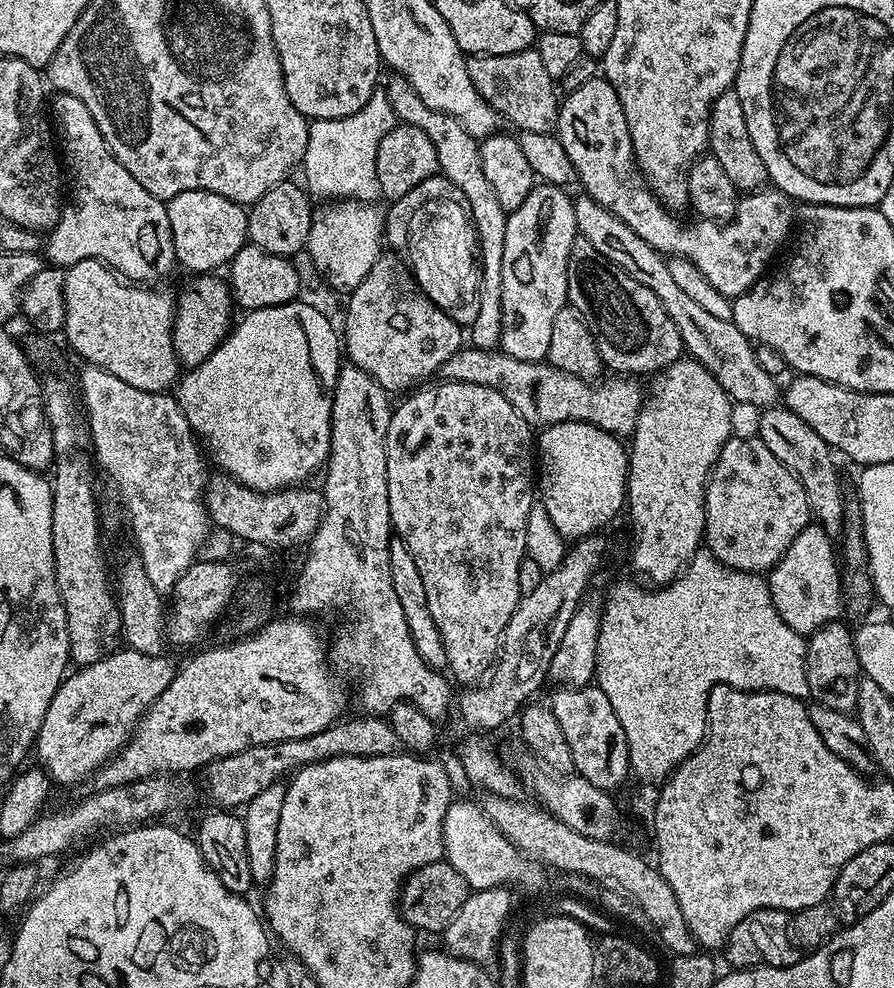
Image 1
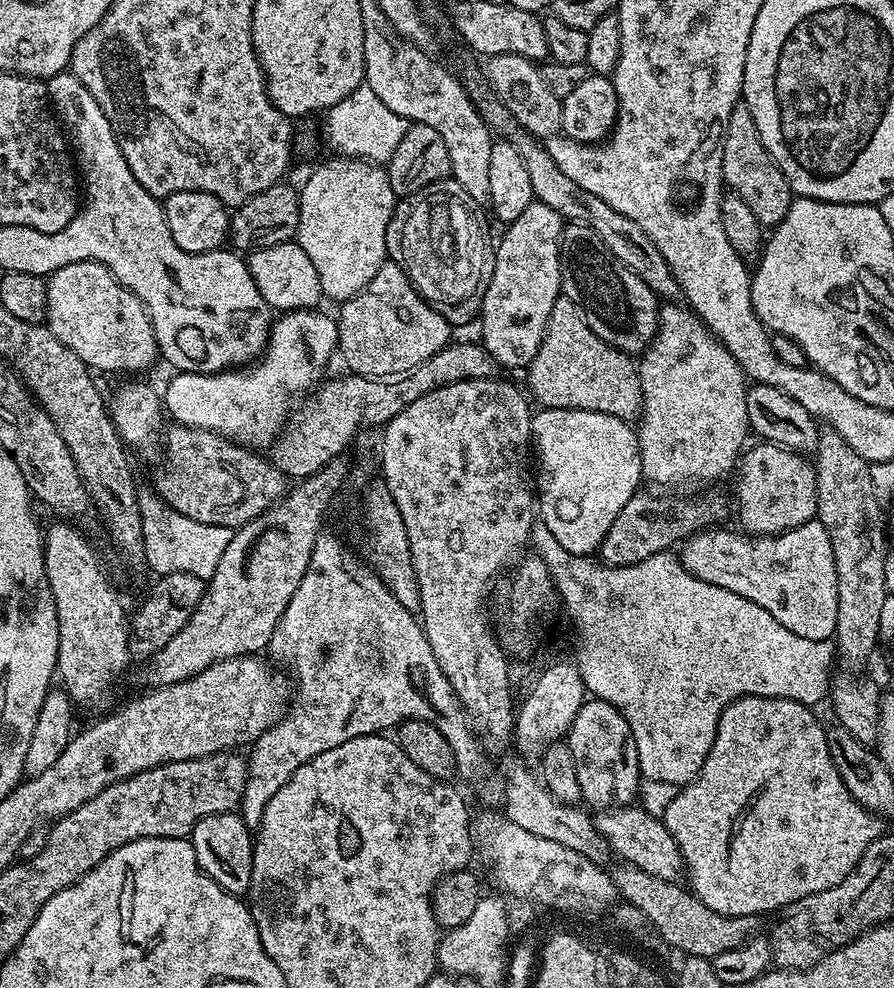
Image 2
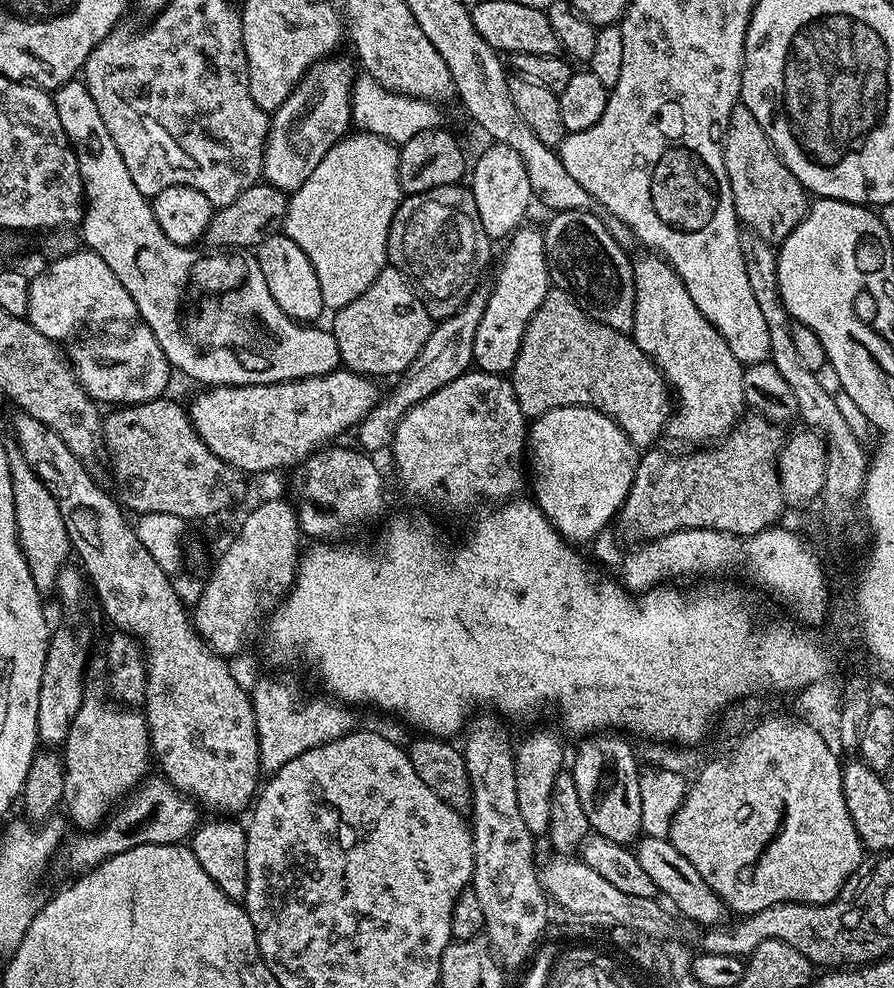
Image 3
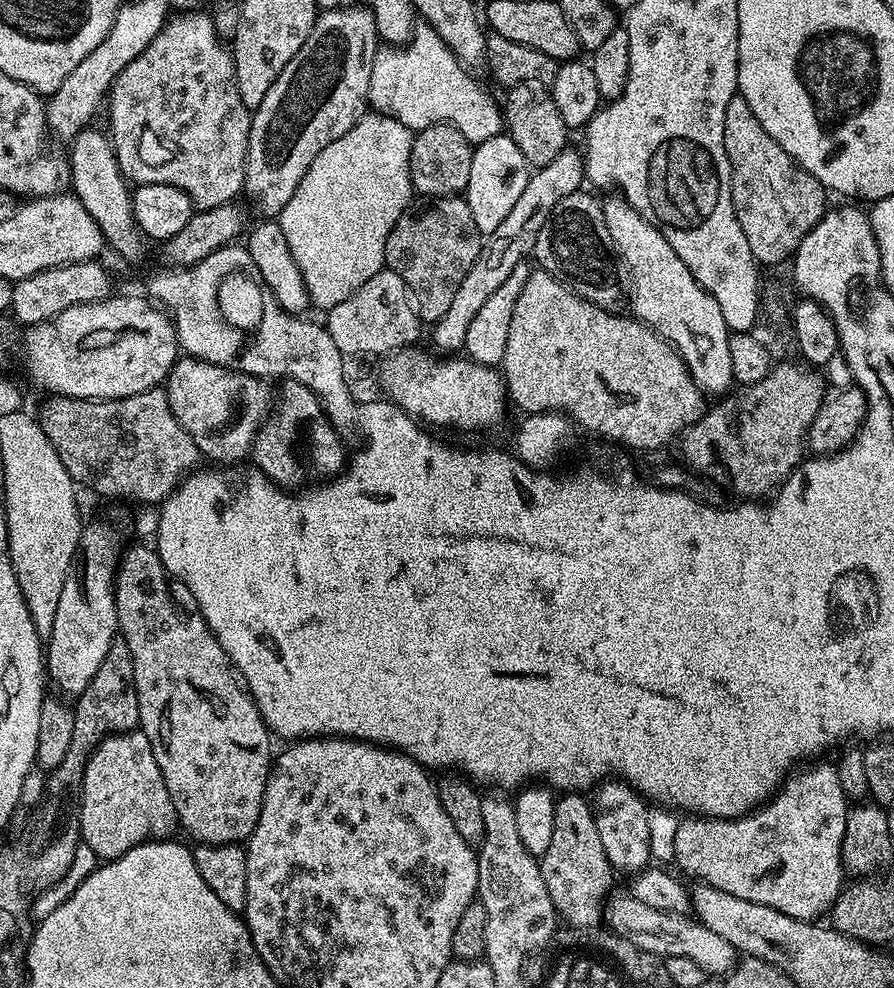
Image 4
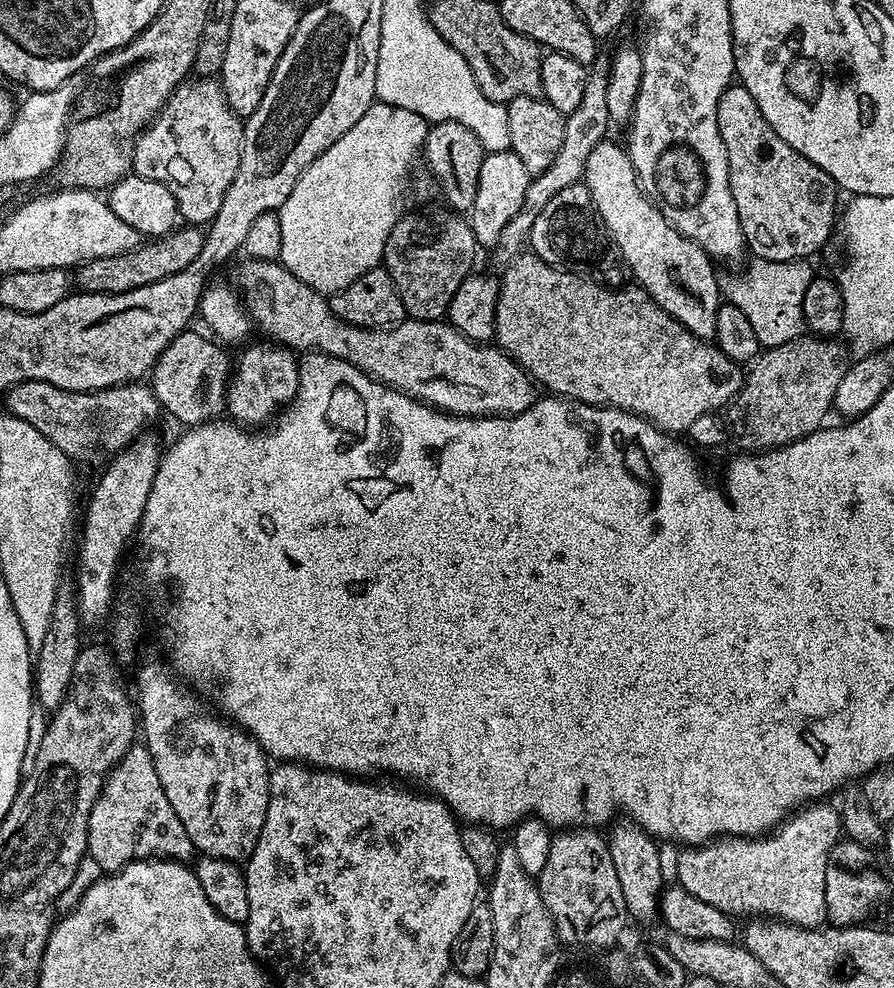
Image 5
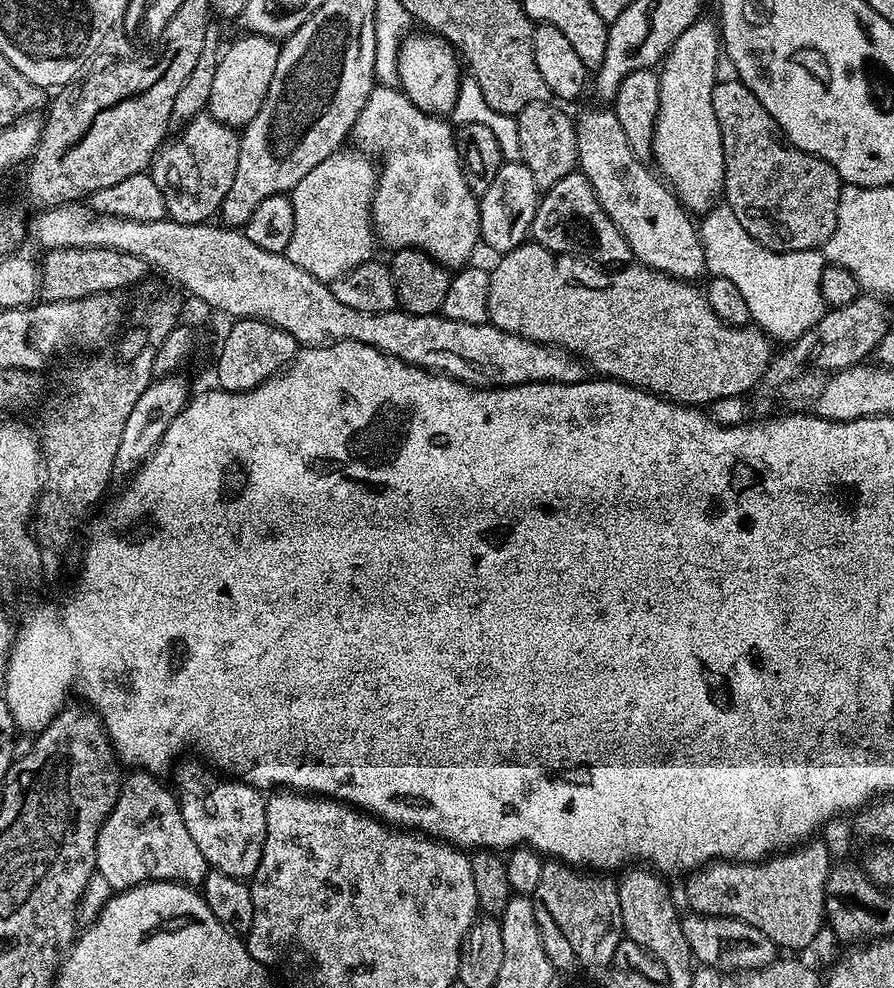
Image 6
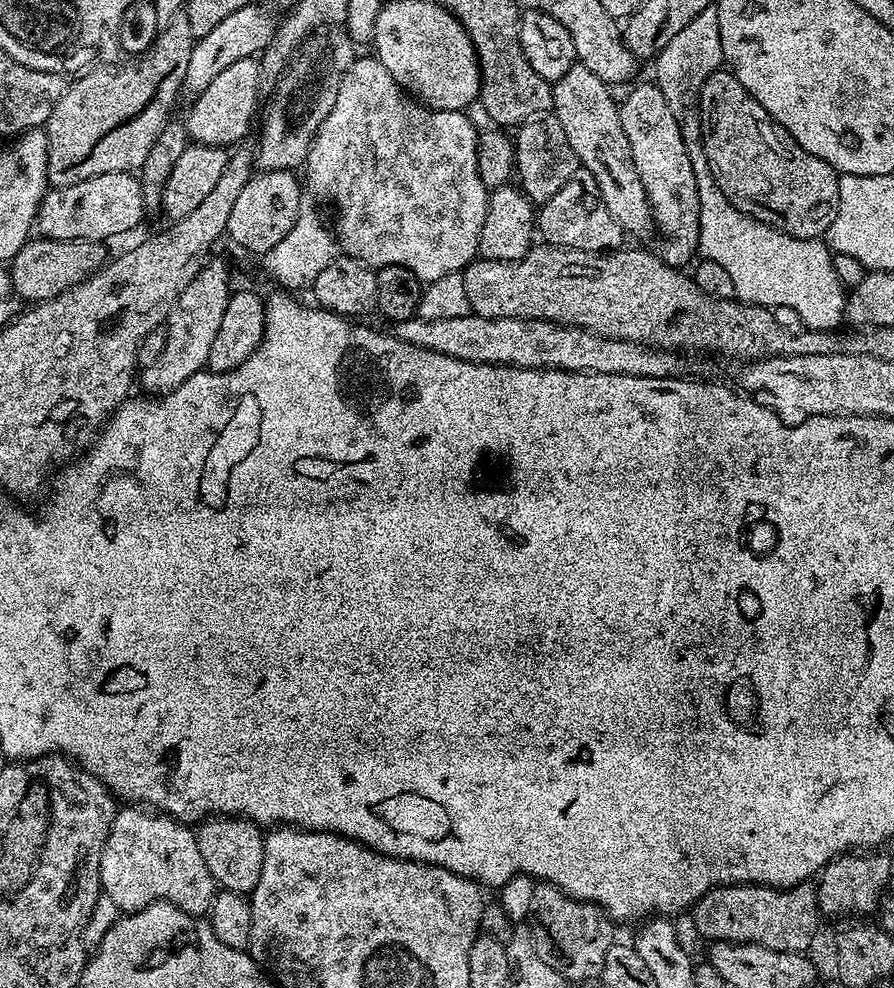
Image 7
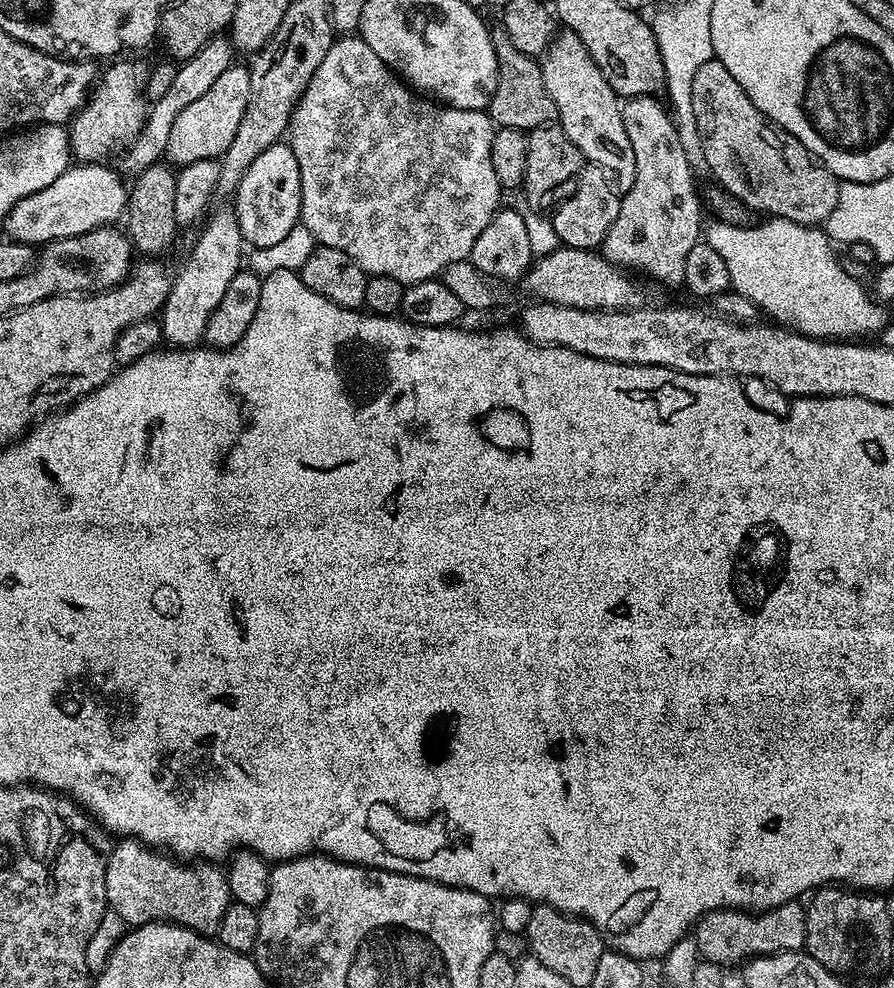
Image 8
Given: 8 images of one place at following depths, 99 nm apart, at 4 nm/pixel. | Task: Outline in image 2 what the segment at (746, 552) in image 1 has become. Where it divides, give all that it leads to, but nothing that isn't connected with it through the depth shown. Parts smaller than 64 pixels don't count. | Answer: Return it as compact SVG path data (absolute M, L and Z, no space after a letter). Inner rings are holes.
M756 442L750 448L739 457L734 472L740 528L753 537L773 536L816 519L815 467L809 461L807 464L801 453L779 448L777 444Z

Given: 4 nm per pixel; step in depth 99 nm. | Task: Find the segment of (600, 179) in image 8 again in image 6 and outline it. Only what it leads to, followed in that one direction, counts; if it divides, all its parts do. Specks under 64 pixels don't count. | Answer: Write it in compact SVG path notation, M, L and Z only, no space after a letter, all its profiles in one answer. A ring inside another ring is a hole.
M579 170L566 174L562 182L554 182L554 186L547 188L539 197L530 236L535 243L551 252L587 258L597 266L624 266L633 259L626 238L618 226L614 226L606 210L602 210L590 182Z

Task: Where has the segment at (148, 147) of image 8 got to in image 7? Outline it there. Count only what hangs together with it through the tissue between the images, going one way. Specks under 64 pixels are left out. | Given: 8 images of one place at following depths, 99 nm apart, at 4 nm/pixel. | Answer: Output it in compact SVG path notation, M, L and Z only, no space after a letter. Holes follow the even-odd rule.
M249 2L242 6L242 10L234 10L234 14L222 18L222 22L218 22L218 26L210 30L210 34L199 37L193 43L190 50L190 66L186 66L186 78L182 85L185 93L198 94L206 90L206 86L210 86L210 82L214 82L214 78L218 78L218 74L222 74L222 70L230 66L230 62L242 62L259 57L274 38L278 25L277 17L272 17L273 13L265 8L259 8L256 2Z

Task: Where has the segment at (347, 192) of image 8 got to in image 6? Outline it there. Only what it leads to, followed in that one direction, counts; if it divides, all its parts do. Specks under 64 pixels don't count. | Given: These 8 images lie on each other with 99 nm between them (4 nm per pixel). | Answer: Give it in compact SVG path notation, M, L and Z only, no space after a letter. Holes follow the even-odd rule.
M376 86L370 93L369 98L364 106L362 106L361 114L357 118L356 124L350 133L351 139L356 139L365 153L371 154L373 157L380 156L378 159L378 175L376 177L376 189L372 195L372 231L375 239L380 240L388 247L388 250L397 248L417 248L419 252L427 254L431 260L436 260L439 264L444 265L449 270L459 270L469 263L468 260L475 250L476 244L481 243L480 239L480 202L472 191L470 186L466 186L466 178L460 169L460 158L456 155L456 138L454 128L447 119L432 116L428 112L418 110L418 106L414 106L410 102L410 98L405 96L396 86Z

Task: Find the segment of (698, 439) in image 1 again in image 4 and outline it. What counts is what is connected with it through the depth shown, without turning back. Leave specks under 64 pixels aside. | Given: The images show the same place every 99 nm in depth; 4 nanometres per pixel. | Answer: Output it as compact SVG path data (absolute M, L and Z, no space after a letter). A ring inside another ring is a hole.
M612 195L602 204L604 221L628 268L631 315L675 348L705 393L727 393L734 384L728 341L730 329L726 318L722 318L722 310L718 310L718 302L690 274L686 262L682 262L664 235L628 205L623 196Z

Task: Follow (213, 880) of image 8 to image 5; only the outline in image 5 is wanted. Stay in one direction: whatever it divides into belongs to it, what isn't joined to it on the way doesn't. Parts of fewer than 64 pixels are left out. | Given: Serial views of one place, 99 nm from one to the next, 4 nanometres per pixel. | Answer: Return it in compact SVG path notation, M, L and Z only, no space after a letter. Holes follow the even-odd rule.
M131 747L117 764L113 764L108 779L104 781L100 797L90 810L87 855L92 857L94 862L98 862L104 874L115 874L127 864L134 863L136 859L159 858L177 862L188 862L193 859L194 849L190 842L190 834L186 834L182 822L178 822L178 814L174 814L174 806L170 806L166 799L166 790L162 790L162 782L158 782L158 773L154 771L154 762L147 747Z

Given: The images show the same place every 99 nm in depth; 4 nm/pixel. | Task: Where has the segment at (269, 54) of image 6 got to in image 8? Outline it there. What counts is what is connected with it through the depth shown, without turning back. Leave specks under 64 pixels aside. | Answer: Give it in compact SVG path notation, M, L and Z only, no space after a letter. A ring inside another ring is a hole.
M240 62L233 63L227 68L198 98L195 102L190 102L182 114L174 122L170 129L170 142L166 153L167 159L173 165L183 166L192 162L202 162L203 160L219 160L224 152L234 142L234 134L238 131L238 122L242 122L242 114L246 114L246 101L250 95L250 74L247 67Z

